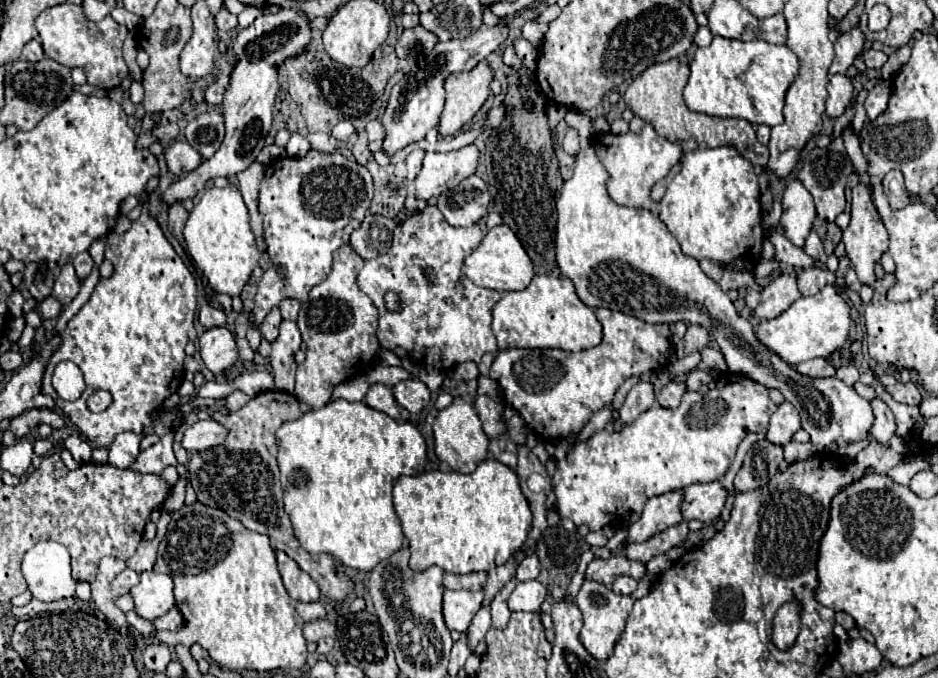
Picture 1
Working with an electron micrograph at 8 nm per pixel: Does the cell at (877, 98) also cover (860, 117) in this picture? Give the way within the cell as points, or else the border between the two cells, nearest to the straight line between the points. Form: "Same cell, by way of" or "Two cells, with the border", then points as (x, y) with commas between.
Two cells, with the border (869, 92), (868, 97), (866, 97), (866, 101), (864, 101), (864, 109), (866, 111), (866, 115), (868, 115), (869, 121)

